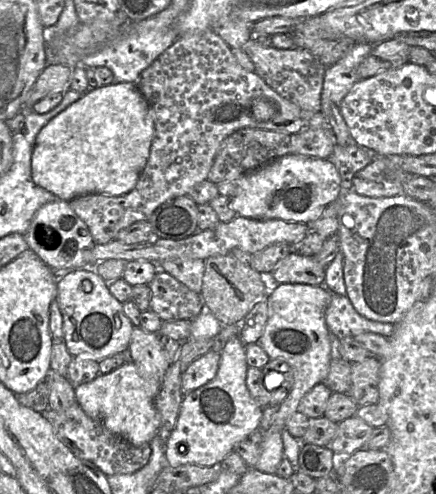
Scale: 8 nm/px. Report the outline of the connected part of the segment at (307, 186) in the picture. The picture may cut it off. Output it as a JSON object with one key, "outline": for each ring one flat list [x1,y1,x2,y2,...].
{"outline":[[287,154,236,179,217,184,220,195,227,196,238,216,251,219,281,219,311,223,318,219,341,193,341,177,328,159]]}

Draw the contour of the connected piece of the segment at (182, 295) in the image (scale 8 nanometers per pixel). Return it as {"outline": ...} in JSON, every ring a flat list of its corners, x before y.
{"outline":[[160,269,148,287,152,291,150,310,162,321,193,320,206,310,201,294]]}

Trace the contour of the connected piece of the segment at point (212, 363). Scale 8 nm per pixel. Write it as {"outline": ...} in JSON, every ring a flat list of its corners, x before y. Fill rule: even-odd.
{"outline":[[208,351,188,366,181,379,183,396,214,379,218,371,220,357,221,352]]}

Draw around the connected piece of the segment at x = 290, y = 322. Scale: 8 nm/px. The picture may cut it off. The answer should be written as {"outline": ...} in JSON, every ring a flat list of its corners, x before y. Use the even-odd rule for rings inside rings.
{"outline":[[300,283,272,284,268,300,268,320,264,333,256,344,264,349,270,359,282,360,290,365,293,386,287,398,278,406,272,425,268,430,262,431,262,452,255,466,261,472,277,474,279,464,284,457,282,430,286,429,286,419,298,411,303,396,327,378,332,348,325,311,331,298,332,293,325,286]]}

